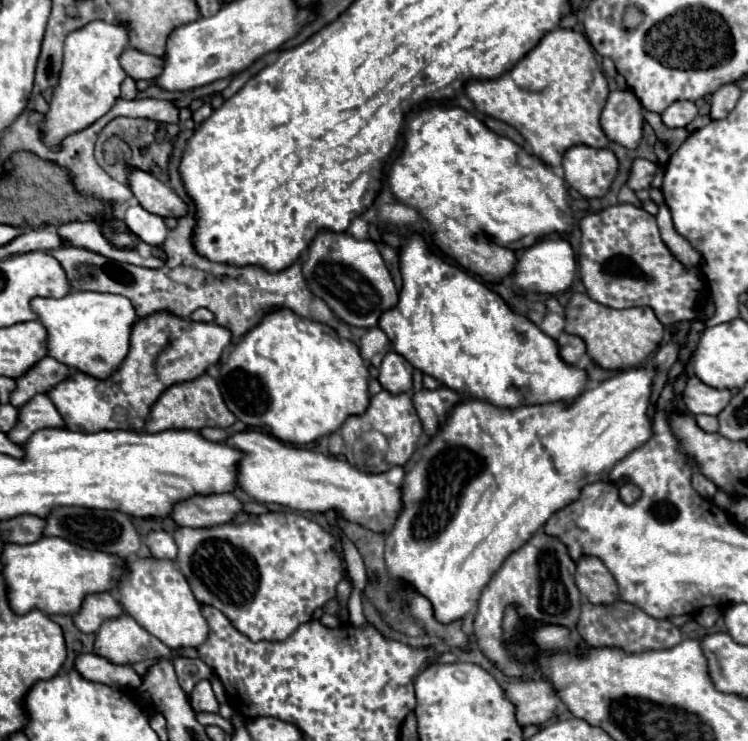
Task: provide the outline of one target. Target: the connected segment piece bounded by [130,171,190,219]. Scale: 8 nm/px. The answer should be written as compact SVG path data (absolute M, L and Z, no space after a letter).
M132 171L130 187L134 191L134 197L140 201L140 205L158 217L180 219L190 213L188 205L174 193L170 185L158 181L156 177L144 171Z

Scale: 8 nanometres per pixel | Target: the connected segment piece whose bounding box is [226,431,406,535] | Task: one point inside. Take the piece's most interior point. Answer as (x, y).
(271, 471)

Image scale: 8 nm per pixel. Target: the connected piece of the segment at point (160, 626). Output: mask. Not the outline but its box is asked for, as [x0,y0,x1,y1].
[116,557,210,649]

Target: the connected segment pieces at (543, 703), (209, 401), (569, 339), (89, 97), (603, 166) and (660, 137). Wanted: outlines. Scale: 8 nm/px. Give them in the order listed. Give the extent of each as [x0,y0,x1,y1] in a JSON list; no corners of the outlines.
[[506,677,566,725],[146,373,236,433],[558,333,586,365],[42,19,128,149],[562,145,618,199],[646,113,690,163]]

